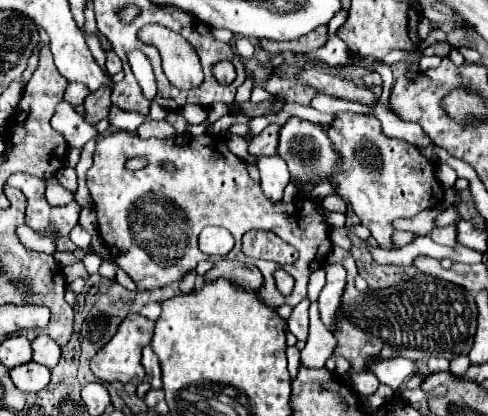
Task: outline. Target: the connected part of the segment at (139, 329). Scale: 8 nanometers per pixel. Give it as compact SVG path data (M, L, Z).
M128 315L120 323L118 333L92 357L92 363L90 363L92 373L104 383L118 383L118 385L134 383L134 385L140 385L146 377L144 367L140 365L140 353L150 343L152 333L154 333L154 321L150 321L142 315Z

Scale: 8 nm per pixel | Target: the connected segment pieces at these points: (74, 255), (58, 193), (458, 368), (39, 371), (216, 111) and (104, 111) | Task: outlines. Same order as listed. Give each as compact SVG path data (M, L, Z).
M74 249L74 251L54 251L54 253L52 253L52 255L54 255L54 261L56 261L60 267L68 267L68 265L80 261L85 254L86 251L82 249Z
M56 178L47 180L45 183L45 197L50 205L66 205L74 200L74 193L70 193L70 191L62 187Z
M458 355L458 357L454 357L450 361L450 373L454 373L454 375L460 375L462 377L468 367L470 367L470 361L468 361L466 355Z
M30 361L26 365L18 365L18 367L10 369L10 377L20 391L38 393L50 383L50 369Z
M214 103L208 107L208 121L216 121L228 113L230 113L230 107L226 103Z
M108 85L108 87L102 87L89 94L84 100L85 106L85 120L92 125L97 124L100 120L107 117L109 114L109 106L112 105L111 93L113 85Z

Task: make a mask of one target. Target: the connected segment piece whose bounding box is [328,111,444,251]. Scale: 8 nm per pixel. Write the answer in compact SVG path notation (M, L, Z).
M336 113L328 137L342 155L342 171L332 179L338 195L352 203L354 213L382 249L396 249L392 243L394 219L414 217L444 197L444 189L434 175L436 165L422 157L414 145L386 137L380 121L370 115Z

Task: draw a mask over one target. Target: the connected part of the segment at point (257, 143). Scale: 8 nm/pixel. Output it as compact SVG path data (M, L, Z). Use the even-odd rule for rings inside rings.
M268 125L258 137L248 143L250 155L274 155L278 145L278 129L280 125Z

